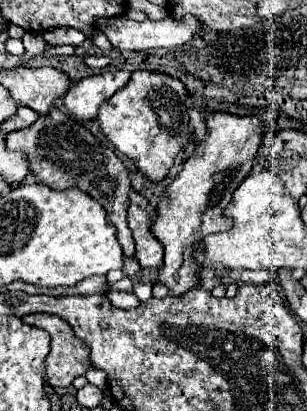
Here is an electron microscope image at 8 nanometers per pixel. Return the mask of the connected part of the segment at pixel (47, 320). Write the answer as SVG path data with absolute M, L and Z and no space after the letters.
M36 313L22 317L24 323L40 327L50 333L50 353L46 357L44 379L50 387L70 387L78 375L84 375L90 365L90 347L78 339L64 319L48 313Z

